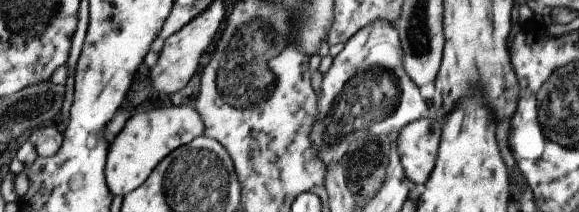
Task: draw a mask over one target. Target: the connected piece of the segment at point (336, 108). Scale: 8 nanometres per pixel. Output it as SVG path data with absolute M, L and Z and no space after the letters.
M371 21L371 25L351 35L322 75L319 88L309 137L311 149L315 149L325 169L329 163L339 163L347 147L367 133L392 136L407 123L432 116L429 102L421 99L419 89L403 71L400 42L393 25L387 21Z

